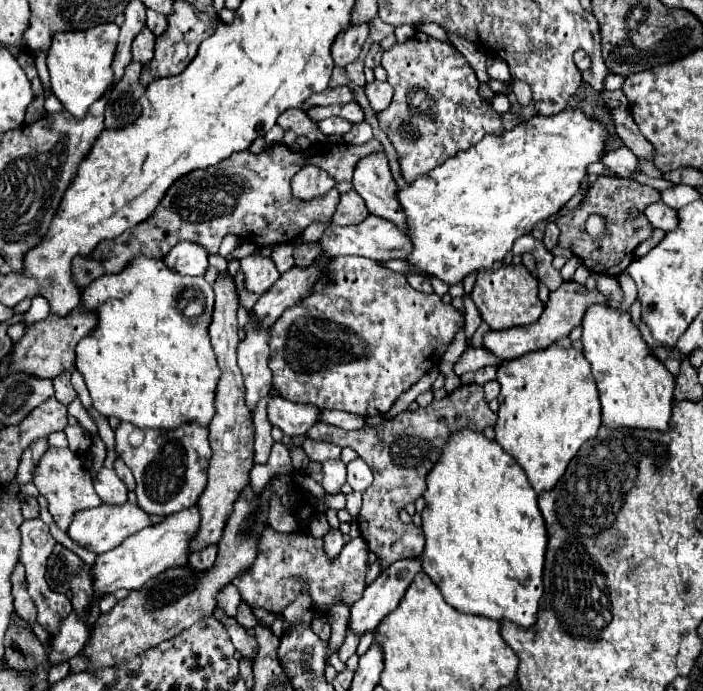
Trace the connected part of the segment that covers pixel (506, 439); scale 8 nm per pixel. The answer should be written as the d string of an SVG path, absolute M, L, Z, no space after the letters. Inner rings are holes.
M553 343L547 349L525 353L497 369L501 383L495 441L525 469L537 493L555 487L569 459L585 439L597 435L601 425L601 403L591 375L591 365L575 347Z

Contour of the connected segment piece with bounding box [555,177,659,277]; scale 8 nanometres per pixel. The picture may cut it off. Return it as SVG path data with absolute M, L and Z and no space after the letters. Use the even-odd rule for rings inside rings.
M599 177L589 187L587 197L583 199L583 203L577 209L573 209L571 213L555 219L555 223L561 231L559 245L565 247L565 249L571 249L573 255L577 255L589 271L617 277L619 273L623 273L631 265L635 247L651 235L653 227L645 219L643 209L649 203L655 203L655 201L659 201L659 191L657 189L651 189L651 187L645 187L637 181L629 181L629 179L621 179L621 177ZM633 207L639 209L637 219L629 217L629 211ZM589 215L601 215L605 219L605 235L601 239L593 239L593 237L587 235L585 221L587 221Z

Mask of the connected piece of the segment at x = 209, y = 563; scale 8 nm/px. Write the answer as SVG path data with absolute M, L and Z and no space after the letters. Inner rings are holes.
M209 545L209 547L205 547L203 551L191 553L187 565L189 565L193 571L207 571L209 567L213 567L215 557L217 557L217 547L215 547L215 545Z

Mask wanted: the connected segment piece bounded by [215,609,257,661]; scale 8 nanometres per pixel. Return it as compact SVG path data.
M217 609L215 615L217 615L217 619L221 619L221 621L225 623L227 631L229 631L229 635L231 635L231 641L233 641L233 645L235 645L235 649L237 649L245 659L255 661L255 655L257 655L257 641L255 641L255 637L247 635L247 631L245 631L235 619L225 617L223 611Z

